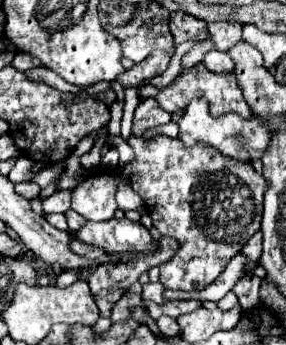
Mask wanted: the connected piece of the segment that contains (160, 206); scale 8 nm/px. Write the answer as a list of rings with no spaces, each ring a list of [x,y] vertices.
[[[131,135],[127,143],[135,159],[119,165],[115,175],[89,175],[73,189],[71,207],[89,221],[113,219],[117,211],[117,189],[129,183],[145,201],[153,227],[179,243],[177,253],[159,265],[159,281],[169,289],[203,291],[259,229],[267,181],[255,173],[251,163],[217,155],[213,147],[203,143],[185,147],[181,139],[167,135],[153,135],[151,139]]]

